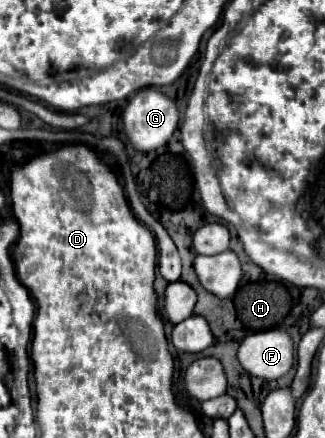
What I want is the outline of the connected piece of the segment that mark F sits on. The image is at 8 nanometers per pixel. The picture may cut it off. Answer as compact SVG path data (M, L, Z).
M281 329L251 333L243 339L237 359L245 373L275 381L293 367L293 341Z

